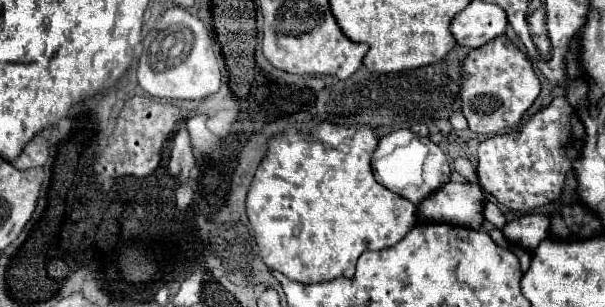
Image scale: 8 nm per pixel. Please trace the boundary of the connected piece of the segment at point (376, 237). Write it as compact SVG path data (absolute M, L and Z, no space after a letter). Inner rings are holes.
M321 123L311 135L293 135L293 133L283 133L277 135L269 141L269 149L265 159L261 161L255 179L251 183L251 189L247 193L247 215L249 215L249 223L255 231L255 241L259 245L259 253L261 259L265 261L265 265L269 265L273 271L283 273L285 277L299 281L299 283L319 283L319 281L333 281L337 277L347 277L351 279L355 273L355 263L359 259L359 255L363 251L369 249L381 249L381 247L391 247L395 243L399 243L417 223L417 207L407 201L405 197L391 193L389 189L385 189L383 185L375 185L375 177L371 173L371 153L377 145L379 137L375 135L375 129L369 129L365 125L353 125L353 127L339 127L339 125L329 125L329 123Z

